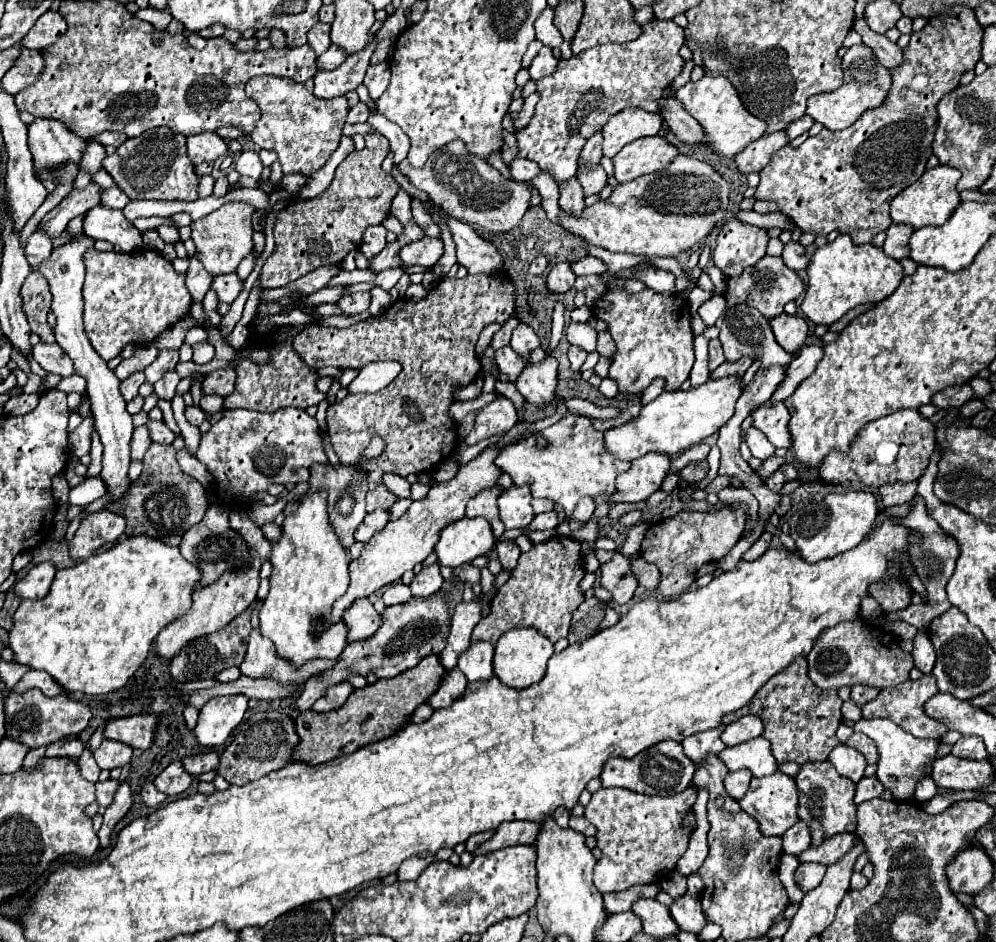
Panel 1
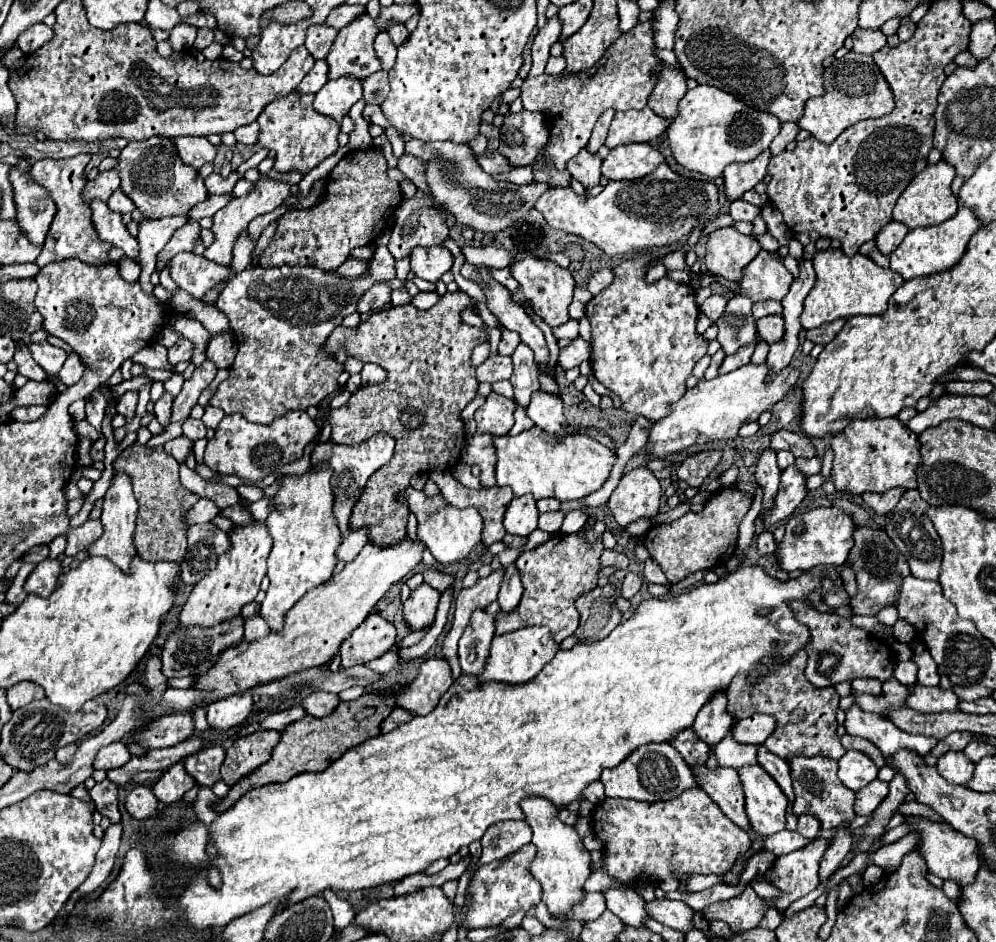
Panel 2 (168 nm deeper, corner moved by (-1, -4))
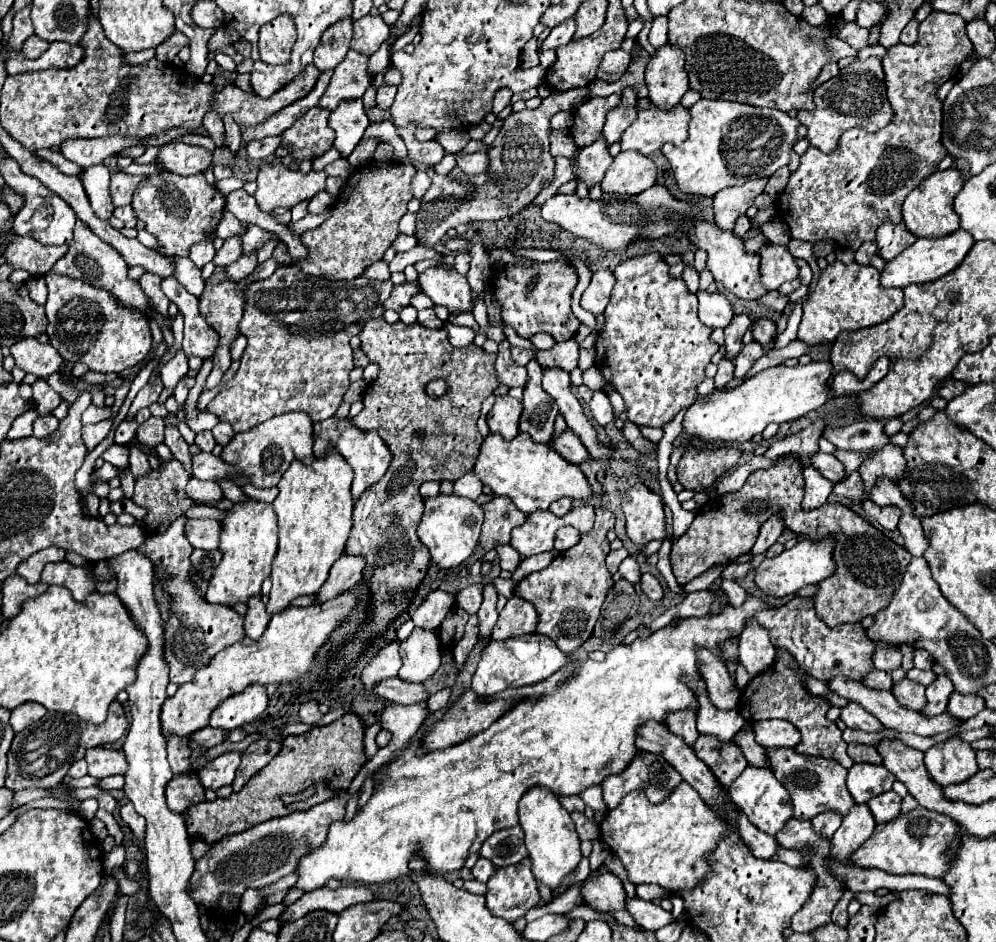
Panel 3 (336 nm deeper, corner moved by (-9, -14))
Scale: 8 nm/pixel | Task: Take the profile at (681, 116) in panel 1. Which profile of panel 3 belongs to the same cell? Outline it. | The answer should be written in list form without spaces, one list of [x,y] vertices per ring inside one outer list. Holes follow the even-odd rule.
[[[673,44],[659,48],[647,64],[645,84],[649,88],[649,98],[657,108],[665,112],[673,110],[689,90],[685,54]]]

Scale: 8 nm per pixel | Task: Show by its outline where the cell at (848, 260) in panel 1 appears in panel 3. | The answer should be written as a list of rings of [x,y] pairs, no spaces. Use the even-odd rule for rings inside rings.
[[[837,260],[835,264],[821,270],[821,280],[819,280],[815,292],[803,304],[803,320],[799,324],[799,340],[807,342],[807,344],[833,342],[845,330],[861,330],[861,328],[875,326],[875,324],[881,324],[881,322],[889,320],[903,304],[903,288],[885,288],[879,278],[881,278],[881,272],[877,268],[861,266],[857,262],[843,264],[843,262]]]

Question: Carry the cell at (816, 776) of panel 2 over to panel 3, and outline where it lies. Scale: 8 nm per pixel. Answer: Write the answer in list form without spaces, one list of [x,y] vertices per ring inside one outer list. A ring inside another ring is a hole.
[[[773,748],[767,752],[769,752],[769,760],[773,764],[771,770],[773,770],[775,778],[787,788],[787,792],[791,796],[795,818],[811,820],[813,816],[817,816],[821,812],[837,812],[841,816],[847,816],[847,812],[855,806],[855,800],[851,798],[851,794],[845,786],[847,770],[839,762],[827,760],[827,758],[803,756],[789,748]]]

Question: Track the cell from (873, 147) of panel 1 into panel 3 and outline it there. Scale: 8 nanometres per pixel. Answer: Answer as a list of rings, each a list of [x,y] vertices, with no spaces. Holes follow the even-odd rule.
[[[931,12],[919,24],[919,40],[913,46],[895,44],[887,48],[883,58],[883,70],[887,80],[887,94],[893,108],[893,120],[889,126],[881,128],[879,132],[865,132],[853,128],[841,136],[841,148],[833,154],[823,154],[819,148],[809,146],[809,150],[801,156],[799,168],[791,174],[789,184],[781,192],[775,208],[777,216],[789,226],[791,238],[805,240],[805,242],[819,242],[819,240],[833,240],[843,248],[853,252],[859,250],[863,242],[875,240],[875,230],[885,224],[899,224],[903,222],[901,206],[907,194],[917,188],[927,176],[931,176],[939,162],[947,156],[941,144],[941,108],[943,102],[937,98],[937,90],[941,84],[951,80],[959,64],[973,52],[973,44],[965,34],[967,22],[959,14],[951,12]]]

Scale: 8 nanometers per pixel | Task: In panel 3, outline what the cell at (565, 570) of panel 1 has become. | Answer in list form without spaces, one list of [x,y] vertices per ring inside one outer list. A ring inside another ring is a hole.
[[[595,508],[595,514],[597,520],[589,534],[581,534],[581,540],[573,548],[557,554],[545,570],[531,572],[515,586],[515,594],[533,602],[537,610],[539,622],[535,632],[549,636],[565,654],[577,650],[591,636],[605,594],[613,586],[613,578],[605,568],[605,558],[609,554],[609,540],[605,534],[615,526],[615,516],[603,508]]]

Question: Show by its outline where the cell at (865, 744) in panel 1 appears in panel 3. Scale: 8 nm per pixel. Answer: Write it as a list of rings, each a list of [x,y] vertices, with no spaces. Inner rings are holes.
[[[849,744],[847,754],[853,758],[853,762],[869,762],[869,764],[881,764],[883,762],[877,748],[867,746],[867,744]]]

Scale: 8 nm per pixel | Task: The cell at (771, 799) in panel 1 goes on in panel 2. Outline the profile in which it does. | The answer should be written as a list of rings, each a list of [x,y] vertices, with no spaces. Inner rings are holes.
[[[759,764],[745,766],[737,774],[743,784],[745,812],[751,828],[757,834],[765,836],[785,830],[787,798],[777,786],[777,782],[773,782],[773,778],[769,778],[769,774],[765,774]]]

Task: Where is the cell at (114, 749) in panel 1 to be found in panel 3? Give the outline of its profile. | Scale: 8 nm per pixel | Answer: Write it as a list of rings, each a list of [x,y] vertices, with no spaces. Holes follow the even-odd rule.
[[[93,748],[85,754],[85,760],[89,764],[89,774],[95,778],[125,774],[129,768],[127,758],[123,750],[109,750],[109,748]]]

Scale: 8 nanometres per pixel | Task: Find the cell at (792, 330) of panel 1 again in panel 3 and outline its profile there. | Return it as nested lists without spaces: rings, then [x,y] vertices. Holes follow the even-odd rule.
[[[761,318],[761,320],[753,326],[753,338],[755,338],[759,344],[769,346],[769,344],[773,344],[775,338],[777,338],[777,326],[775,326],[771,320]]]

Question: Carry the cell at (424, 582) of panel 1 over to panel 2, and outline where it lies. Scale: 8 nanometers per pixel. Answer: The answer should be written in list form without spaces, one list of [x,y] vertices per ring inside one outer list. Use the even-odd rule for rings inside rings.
[[[429,584],[419,586],[411,592],[407,602],[403,604],[403,618],[411,632],[425,630],[435,620],[435,610],[439,604],[439,592],[433,590]]]

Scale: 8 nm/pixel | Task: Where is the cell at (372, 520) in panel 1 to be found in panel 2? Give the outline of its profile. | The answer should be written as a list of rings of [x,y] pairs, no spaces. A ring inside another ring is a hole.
[[[353,530],[351,534],[343,536],[341,546],[337,548],[337,560],[351,562],[365,544],[367,544],[367,530]]]

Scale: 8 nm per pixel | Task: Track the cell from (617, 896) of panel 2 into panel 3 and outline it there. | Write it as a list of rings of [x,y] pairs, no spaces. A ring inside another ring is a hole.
[[[603,872],[601,876],[589,880],[583,886],[583,898],[595,910],[605,910],[605,912],[627,910],[625,906],[627,894],[623,890],[623,884],[611,872]]]

